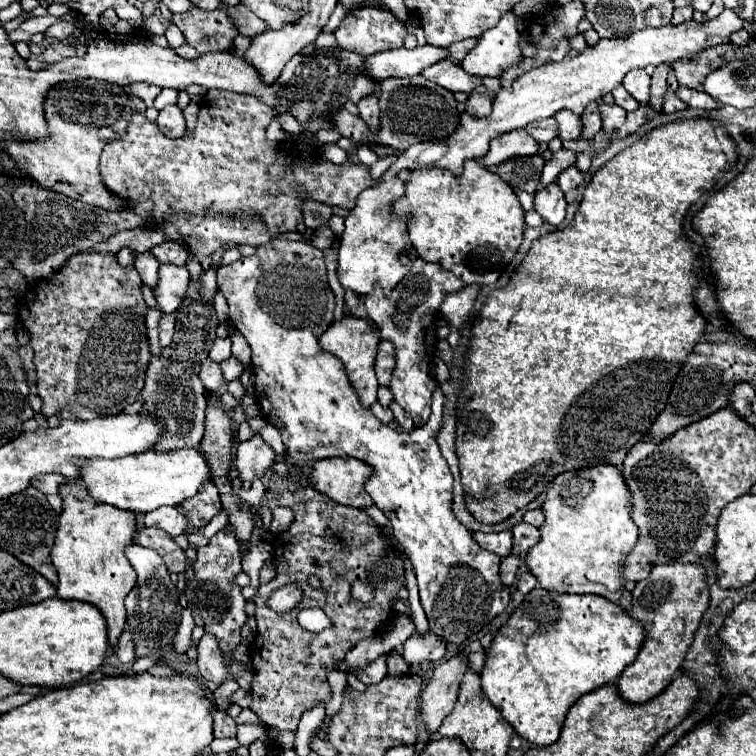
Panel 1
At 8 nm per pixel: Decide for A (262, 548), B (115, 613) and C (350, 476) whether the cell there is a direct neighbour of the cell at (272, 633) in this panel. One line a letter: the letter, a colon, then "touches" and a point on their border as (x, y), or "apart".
A: touches (272, 549)
B: apart
C: touches (332, 499)

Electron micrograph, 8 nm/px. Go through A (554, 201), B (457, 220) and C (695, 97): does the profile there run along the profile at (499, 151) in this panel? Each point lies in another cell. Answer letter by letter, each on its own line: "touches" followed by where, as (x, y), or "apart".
A: apart
B: touches (483, 164)
C: apart

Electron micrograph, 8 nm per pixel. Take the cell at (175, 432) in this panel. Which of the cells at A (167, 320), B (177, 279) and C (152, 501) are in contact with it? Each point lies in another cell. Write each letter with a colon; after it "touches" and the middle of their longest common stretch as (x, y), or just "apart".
A: touches (174, 331)
B: touches (185, 296)
C: touches (173, 450)

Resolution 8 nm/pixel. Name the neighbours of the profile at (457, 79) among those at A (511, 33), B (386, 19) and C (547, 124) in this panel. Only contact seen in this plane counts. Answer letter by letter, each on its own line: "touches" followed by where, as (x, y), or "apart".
A: touches (467, 72)
B: apart
C: apart

